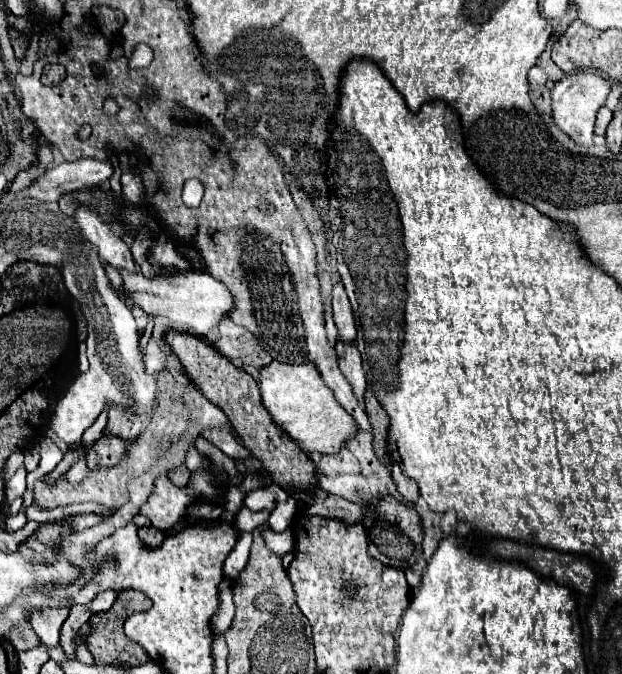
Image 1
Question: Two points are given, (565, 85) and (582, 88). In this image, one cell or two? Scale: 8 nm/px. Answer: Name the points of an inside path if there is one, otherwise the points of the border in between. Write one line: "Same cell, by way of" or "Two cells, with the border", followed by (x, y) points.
Same cell, by way of (570, 80)

